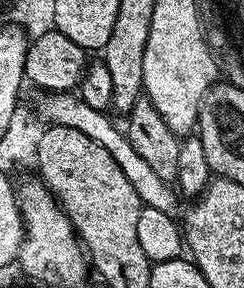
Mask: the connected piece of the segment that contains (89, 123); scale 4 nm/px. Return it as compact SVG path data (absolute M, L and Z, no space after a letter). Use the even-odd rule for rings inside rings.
M52 93L49 100L51 100L51 113L48 114L46 121L50 125L71 126L73 129L79 130L80 133L87 134L92 141L103 146L115 159L115 162L118 162L119 168L123 170L123 174L126 175L131 186L135 187L135 192L139 194L142 205L160 210L173 219L180 217L181 205L179 206L175 196L176 191L166 181L159 178L155 170L151 169L151 166L148 166L147 162L136 153L124 131L111 122L111 116L108 113L95 110L74 93Z

